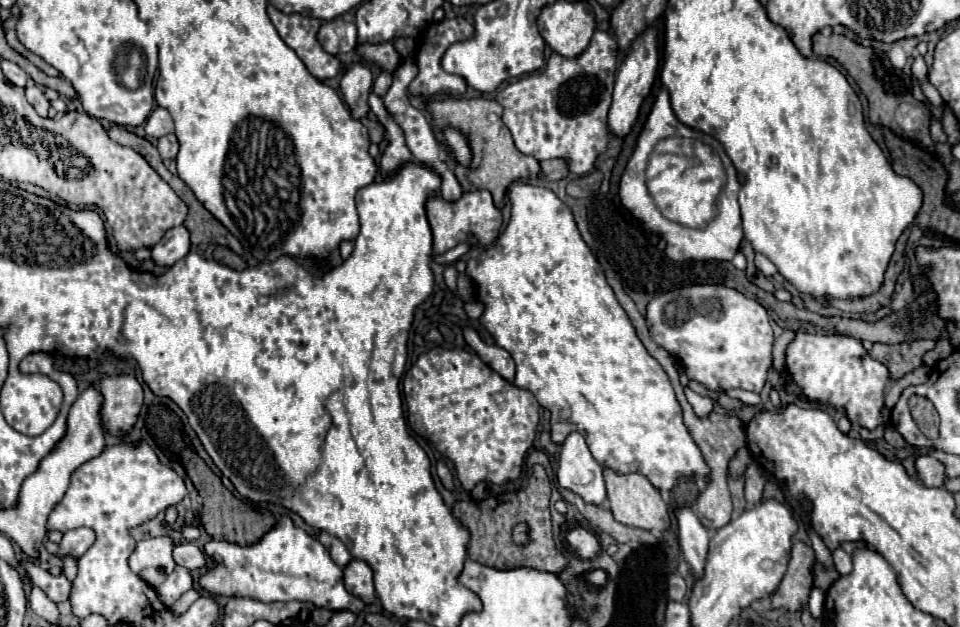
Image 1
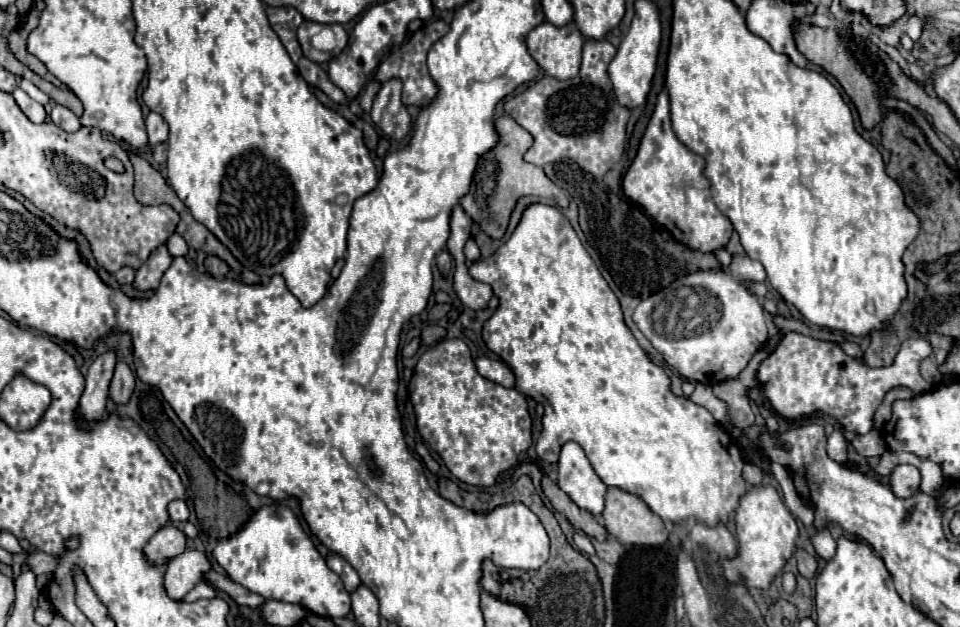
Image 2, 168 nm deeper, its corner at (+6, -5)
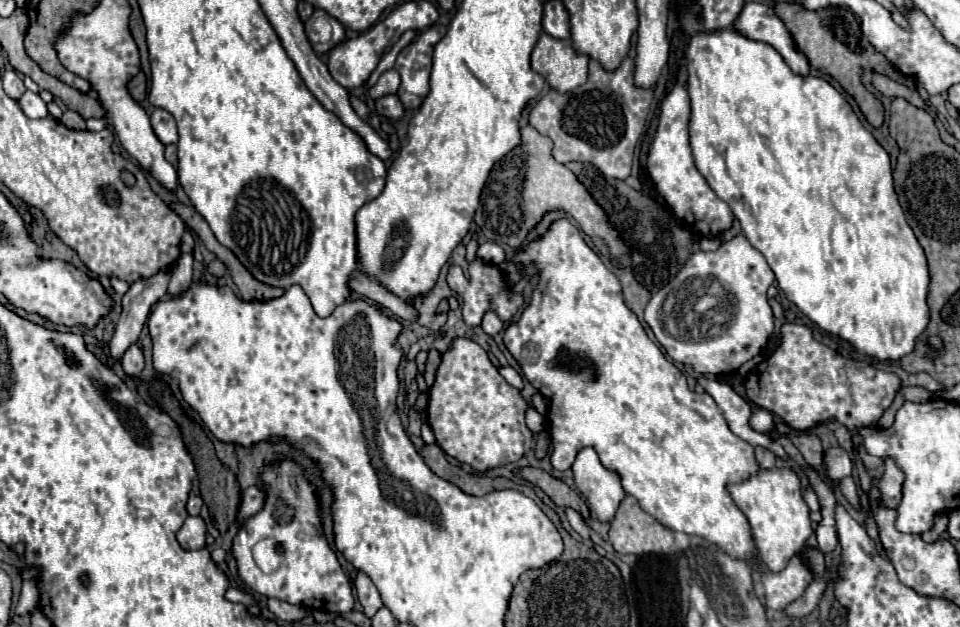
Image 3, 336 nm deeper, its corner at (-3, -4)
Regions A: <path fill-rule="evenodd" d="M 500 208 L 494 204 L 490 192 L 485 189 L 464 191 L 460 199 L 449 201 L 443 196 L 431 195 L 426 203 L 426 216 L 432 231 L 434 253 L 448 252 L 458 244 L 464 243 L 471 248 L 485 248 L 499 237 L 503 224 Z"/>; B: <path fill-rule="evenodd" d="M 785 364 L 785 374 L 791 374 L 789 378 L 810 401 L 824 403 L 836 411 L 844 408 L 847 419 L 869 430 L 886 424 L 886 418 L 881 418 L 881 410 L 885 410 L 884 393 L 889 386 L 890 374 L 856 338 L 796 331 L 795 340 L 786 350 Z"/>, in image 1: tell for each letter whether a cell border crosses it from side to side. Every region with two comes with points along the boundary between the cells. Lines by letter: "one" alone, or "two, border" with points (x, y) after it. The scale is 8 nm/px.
A: one
B: one

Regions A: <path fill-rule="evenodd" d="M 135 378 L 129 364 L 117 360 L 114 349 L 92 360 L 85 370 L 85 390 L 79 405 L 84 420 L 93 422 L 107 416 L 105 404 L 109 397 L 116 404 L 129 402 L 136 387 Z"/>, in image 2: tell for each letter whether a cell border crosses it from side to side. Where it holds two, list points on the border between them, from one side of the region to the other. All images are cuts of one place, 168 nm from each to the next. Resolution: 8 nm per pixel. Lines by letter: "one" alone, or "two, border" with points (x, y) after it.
A: two, border (118, 361), (110, 378), (108, 390), (110, 396)

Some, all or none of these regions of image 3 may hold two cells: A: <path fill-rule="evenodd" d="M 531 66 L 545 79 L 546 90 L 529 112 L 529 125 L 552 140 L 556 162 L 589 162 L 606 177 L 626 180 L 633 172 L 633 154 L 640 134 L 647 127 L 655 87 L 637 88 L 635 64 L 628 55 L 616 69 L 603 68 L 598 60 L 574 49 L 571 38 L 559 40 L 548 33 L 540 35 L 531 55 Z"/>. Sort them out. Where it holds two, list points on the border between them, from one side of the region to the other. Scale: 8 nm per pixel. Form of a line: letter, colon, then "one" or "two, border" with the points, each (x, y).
A: two, border (589, 59), (587, 75), (583, 83), (564, 92), (551, 86), (548, 87)

